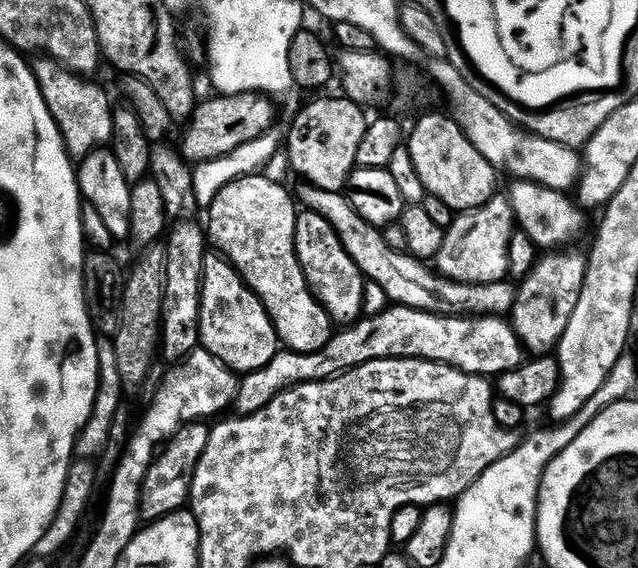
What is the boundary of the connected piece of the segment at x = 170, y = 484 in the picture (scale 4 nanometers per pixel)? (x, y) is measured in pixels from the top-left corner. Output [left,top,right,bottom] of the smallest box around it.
[138,421,210,525]

